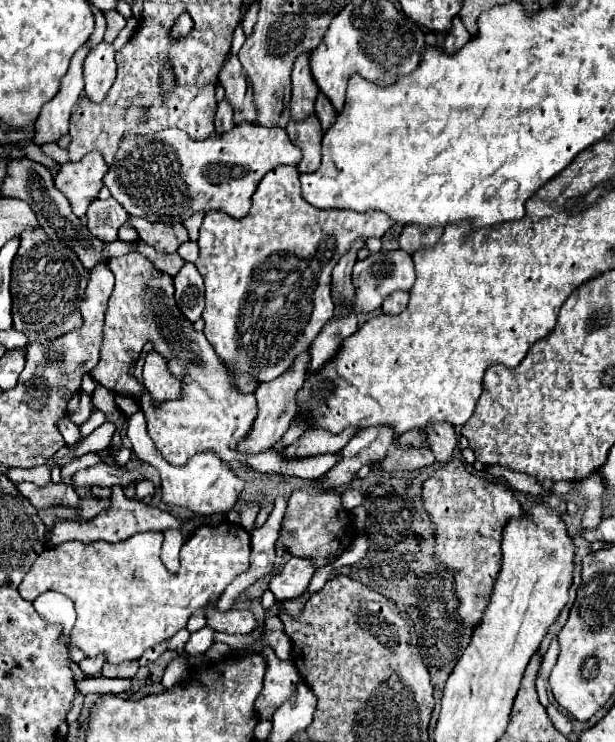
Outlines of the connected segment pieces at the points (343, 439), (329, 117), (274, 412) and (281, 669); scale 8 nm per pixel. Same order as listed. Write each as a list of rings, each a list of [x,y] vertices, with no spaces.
[[[310,427],[302,433],[300,439],[288,445],[282,453],[284,457],[310,457],[310,455],[322,455],[322,453],[338,453],[346,447],[346,443],[356,433],[358,433],[358,427],[348,427],[338,435],[332,435],[322,427]]]
[[[318,95],[314,115],[316,115],[316,117],[318,117],[318,121],[320,121],[322,133],[324,133],[324,131],[328,131],[328,129],[330,129],[330,125],[334,123],[334,119],[336,119],[336,113],[334,113],[334,109],[332,109],[332,103],[330,103],[324,95]]]
[[[302,351],[290,365],[290,371],[282,373],[278,379],[272,379],[268,383],[262,383],[258,387],[258,391],[254,393],[258,399],[258,417],[254,421],[254,429],[250,431],[250,435],[240,443],[240,451],[254,455],[262,449],[272,447],[274,443],[280,441],[280,437],[286,433],[286,429],[290,427],[290,421],[294,419],[298,405],[296,405],[296,393],[302,389],[302,383],[306,379],[306,371],[308,371],[308,361],[310,361],[310,353]]]
[[[271,647],[261,652],[267,660],[263,689],[255,701],[260,720],[271,720],[274,711],[294,693],[294,685],[300,681],[300,673],[294,661],[280,661]]]

